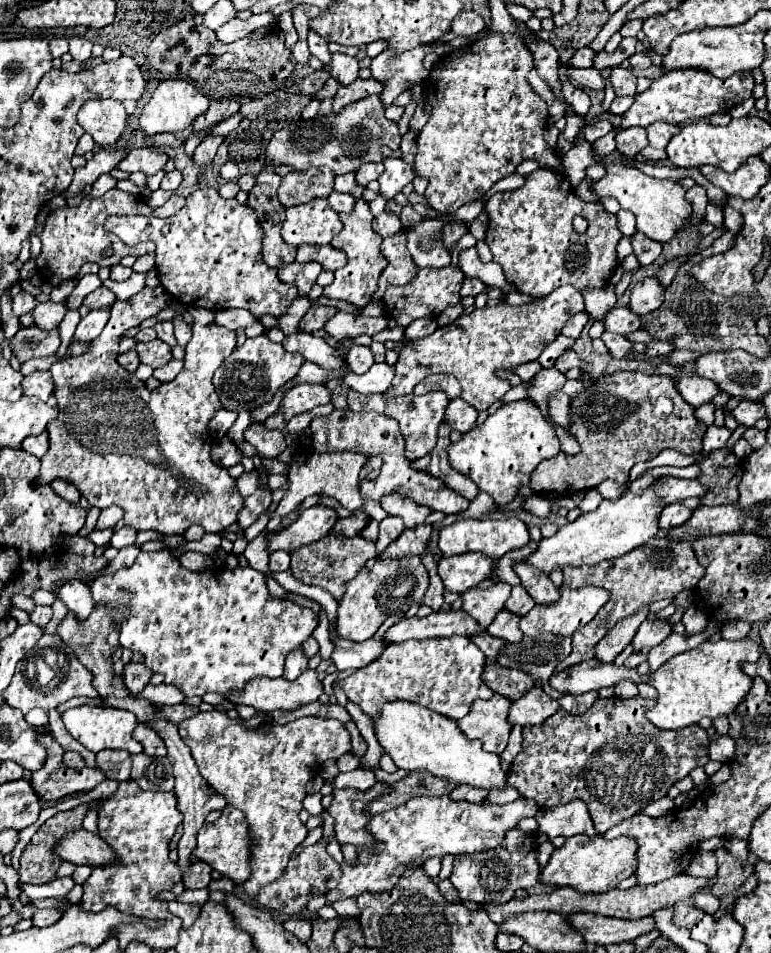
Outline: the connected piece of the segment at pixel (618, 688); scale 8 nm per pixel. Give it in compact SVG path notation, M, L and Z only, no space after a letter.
M629 679L619 681L619 683L615 685L615 695L617 695L617 697L625 697L625 699L637 697L637 695L639 695L639 693L637 693L637 683L633 683L633 681L629 681Z

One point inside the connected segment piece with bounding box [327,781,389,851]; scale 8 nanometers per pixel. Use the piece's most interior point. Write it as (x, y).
(348, 808)

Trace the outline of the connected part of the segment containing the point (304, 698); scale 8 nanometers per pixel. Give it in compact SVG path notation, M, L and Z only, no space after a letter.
M305 671L295 681L287 681L283 677L269 679L251 679L245 685L243 693L229 693L225 695L233 703L251 705L259 711L271 713L275 709L299 709L301 705L313 703L323 693L323 683L319 681L315 671Z

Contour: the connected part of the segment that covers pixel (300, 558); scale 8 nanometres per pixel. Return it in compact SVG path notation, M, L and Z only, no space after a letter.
M327 535L311 544L313 545L306 545L301 549L291 551L291 571L293 571L295 579L309 583L309 585L319 585L325 591L329 591L335 597L335 601L339 601L343 597L345 583L351 581L361 571L361 567L365 567L365 563L377 555L375 543L371 543L359 535L353 539Z

